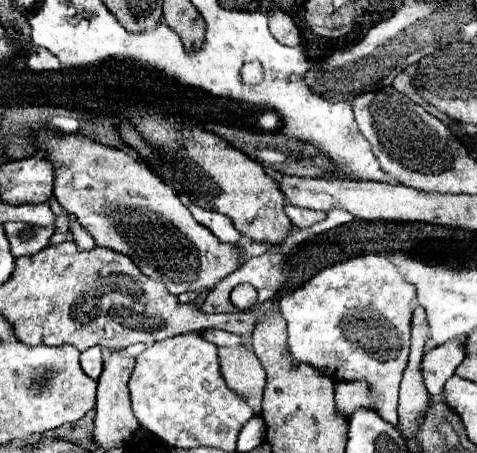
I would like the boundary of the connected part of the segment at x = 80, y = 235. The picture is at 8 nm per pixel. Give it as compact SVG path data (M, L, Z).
M75 218L69 220L69 234L71 234L71 238L73 238L73 242L77 244L79 250L91 250L91 248L95 248L93 236L91 236L91 234L87 232L87 228L83 228L83 226L79 224L79 220L75 220Z

